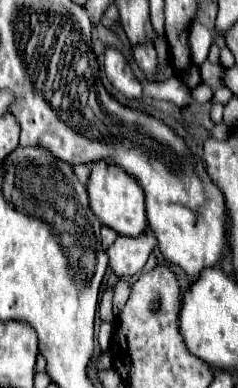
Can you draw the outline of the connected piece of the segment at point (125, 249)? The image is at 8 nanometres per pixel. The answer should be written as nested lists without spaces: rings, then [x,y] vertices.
[[[146,231],[140,237],[126,237],[120,235],[110,247],[108,247],[108,259],[114,275],[118,277],[114,285],[114,309],[118,313],[120,309],[120,293],[124,293],[124,287],[128,289],[128,279],[142,271],[142,267],[148,261],[148,255],[152,253],[156,245],[156,237]]]

